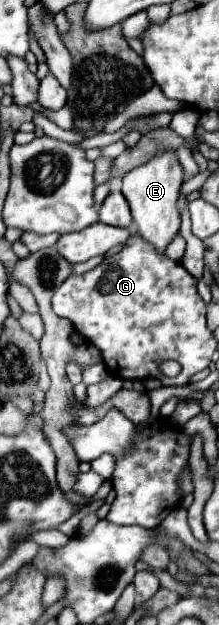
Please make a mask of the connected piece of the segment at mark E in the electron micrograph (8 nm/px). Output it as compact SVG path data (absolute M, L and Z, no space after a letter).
M174 151L156 155L146 165L140 165L124 175L122 181L122 193L126 195L126 201L130 205L132 217L134 217L134 229L140 237L150 241L154 249L162 255L166 247L174 241L174 237L180 231L180 213L176 207L176 199L180 195L182 187L182 165L178 163L178 157Z

